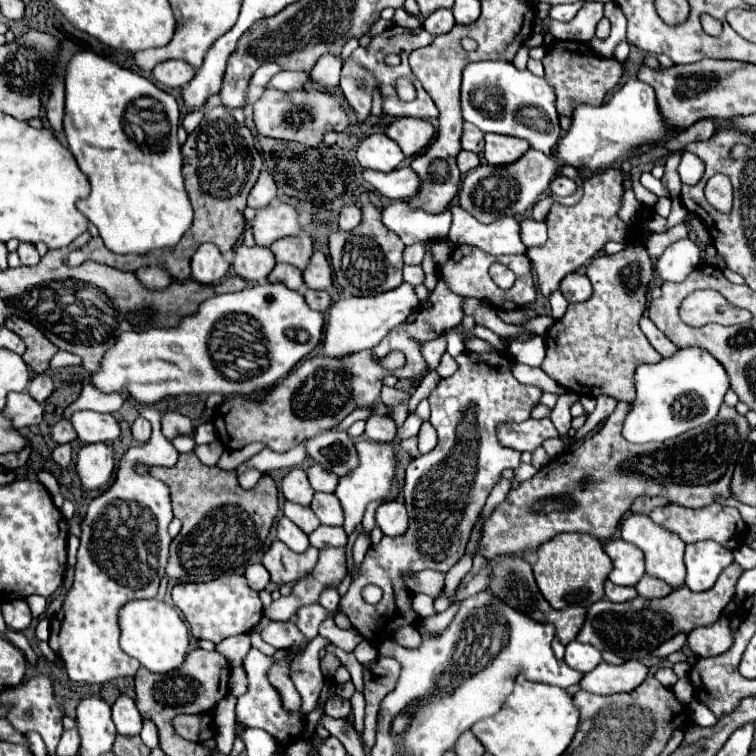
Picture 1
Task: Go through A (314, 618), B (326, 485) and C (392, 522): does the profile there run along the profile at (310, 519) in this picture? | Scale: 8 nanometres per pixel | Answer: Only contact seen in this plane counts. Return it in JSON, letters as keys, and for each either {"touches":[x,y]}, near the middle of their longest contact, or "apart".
{"A":"apart","B":"apart","C":"apart"}

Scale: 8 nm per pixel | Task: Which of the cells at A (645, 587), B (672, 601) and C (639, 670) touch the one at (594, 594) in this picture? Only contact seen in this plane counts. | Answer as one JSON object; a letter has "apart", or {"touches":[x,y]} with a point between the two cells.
{"A":"apart","B":{"touches":[595,602]},"C":"apart"}

